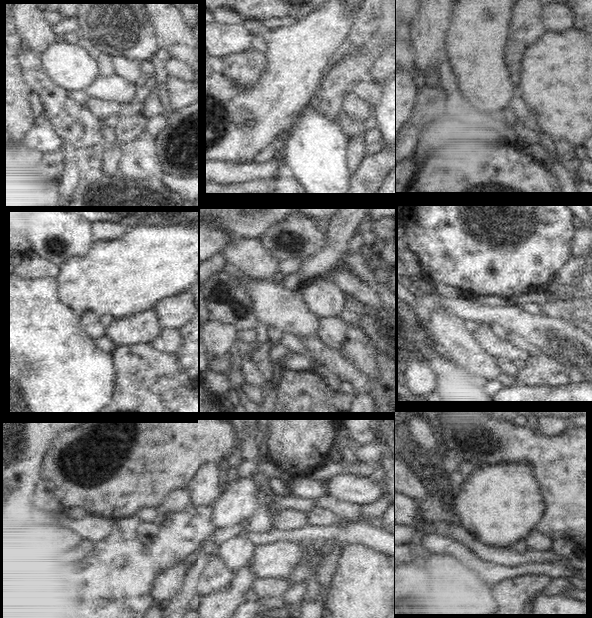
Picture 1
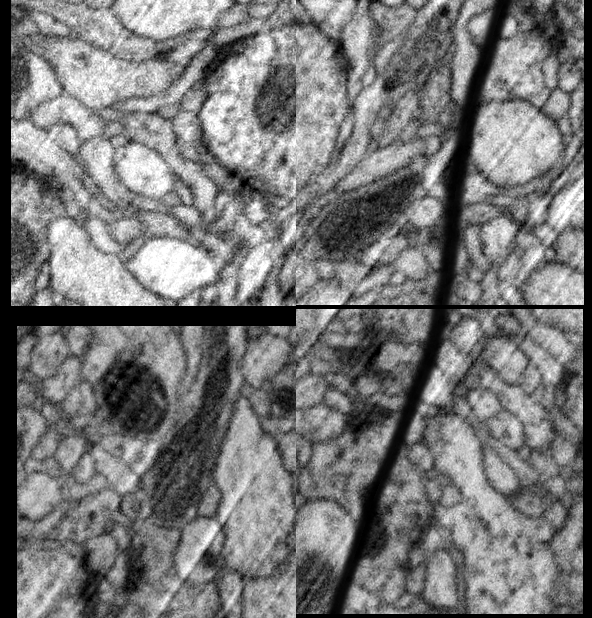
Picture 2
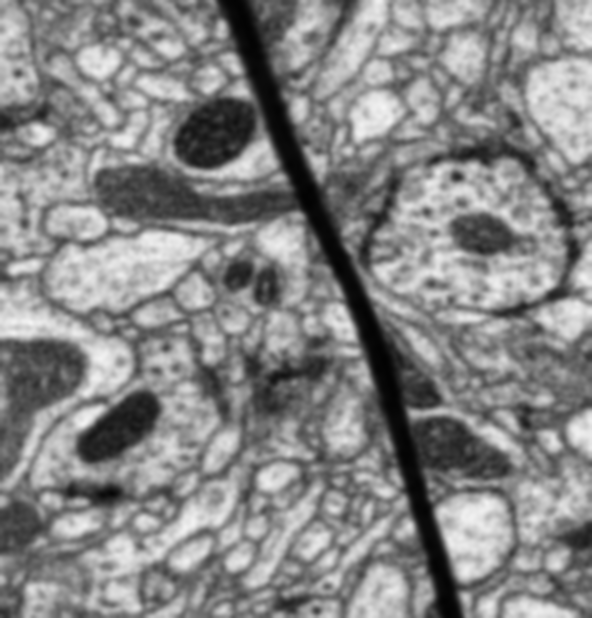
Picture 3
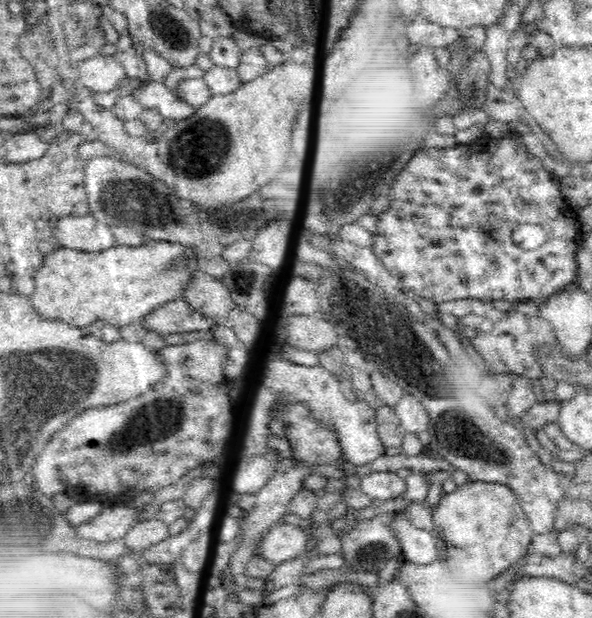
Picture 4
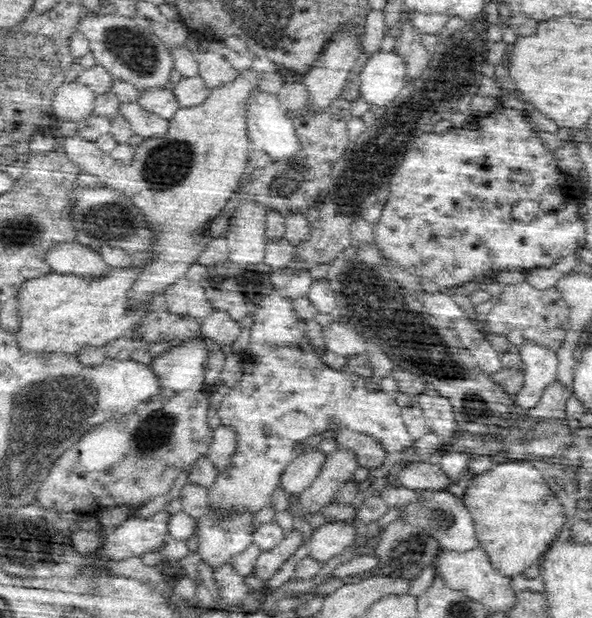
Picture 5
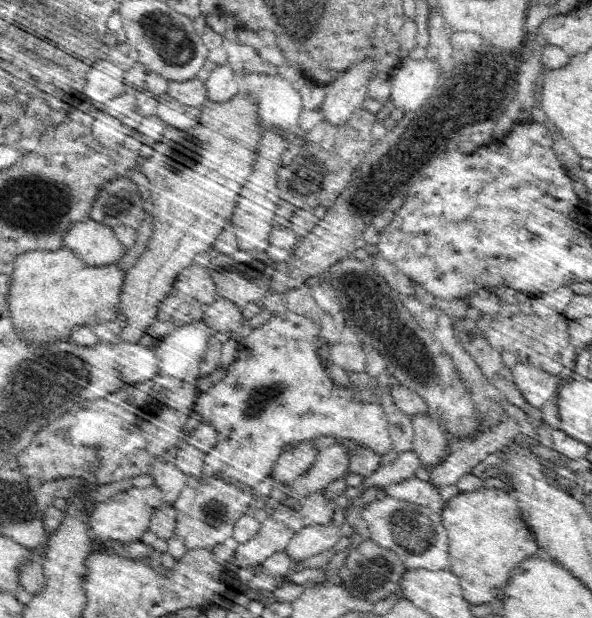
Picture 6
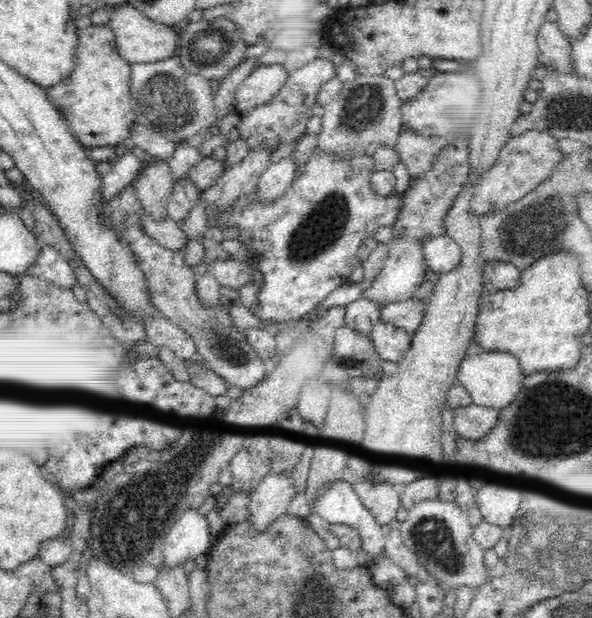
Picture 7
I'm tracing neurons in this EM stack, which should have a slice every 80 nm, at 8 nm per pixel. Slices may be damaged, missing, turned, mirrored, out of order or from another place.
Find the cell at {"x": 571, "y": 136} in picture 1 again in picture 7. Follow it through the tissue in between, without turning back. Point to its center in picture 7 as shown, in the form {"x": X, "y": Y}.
{"x": 1, "y": 515}

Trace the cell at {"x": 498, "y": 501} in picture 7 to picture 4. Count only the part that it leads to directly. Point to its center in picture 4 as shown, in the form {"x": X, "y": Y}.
{"x": 101, "y": 74}

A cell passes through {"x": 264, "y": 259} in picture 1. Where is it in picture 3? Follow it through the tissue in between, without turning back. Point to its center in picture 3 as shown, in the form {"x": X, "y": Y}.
{"x": 283, "y": 243}

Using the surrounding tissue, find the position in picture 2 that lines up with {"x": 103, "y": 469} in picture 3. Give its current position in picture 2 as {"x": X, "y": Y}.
{"x": 389, "y": 529}

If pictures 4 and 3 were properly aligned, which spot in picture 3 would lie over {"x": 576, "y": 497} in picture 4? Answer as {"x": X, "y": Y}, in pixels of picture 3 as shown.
{"x": 565, "y": 507}

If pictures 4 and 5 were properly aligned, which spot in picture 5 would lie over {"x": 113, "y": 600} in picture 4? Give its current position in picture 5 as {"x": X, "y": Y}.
{"x": 132, "y": 617}

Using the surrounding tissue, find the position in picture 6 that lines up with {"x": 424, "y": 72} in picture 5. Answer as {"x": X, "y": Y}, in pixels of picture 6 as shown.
{"x": 450, "y": 88}

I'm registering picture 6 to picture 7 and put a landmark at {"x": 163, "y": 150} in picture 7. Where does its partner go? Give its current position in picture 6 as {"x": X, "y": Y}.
{"x": 416, "y": 486}

